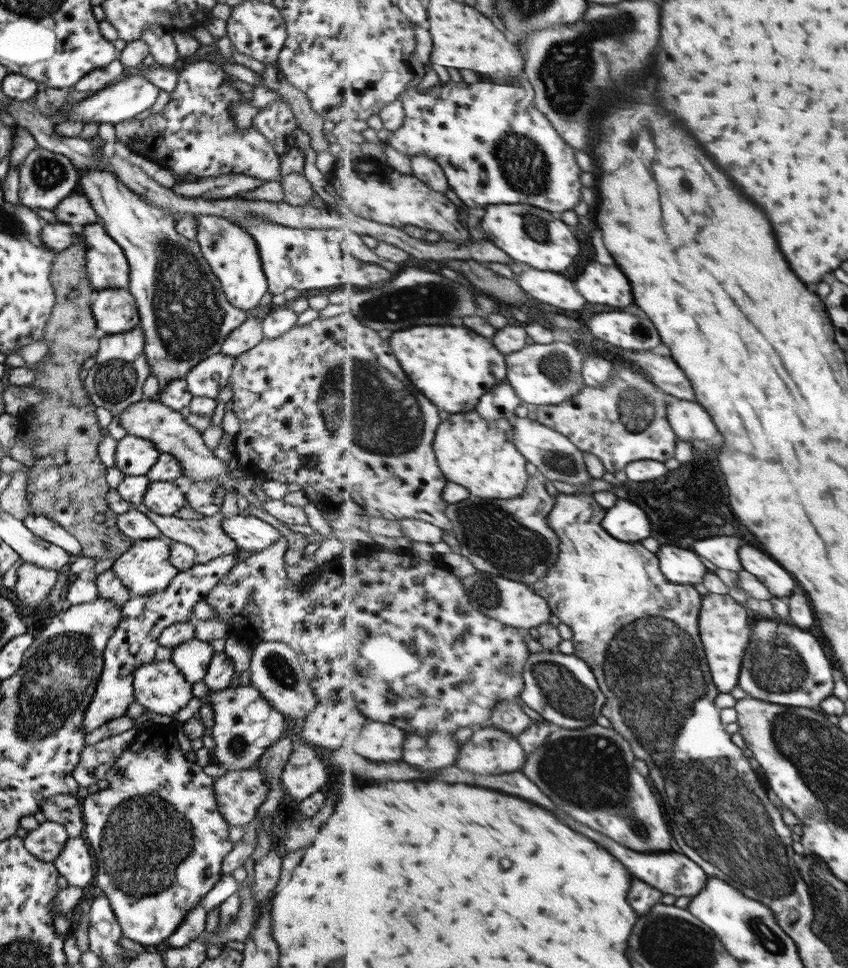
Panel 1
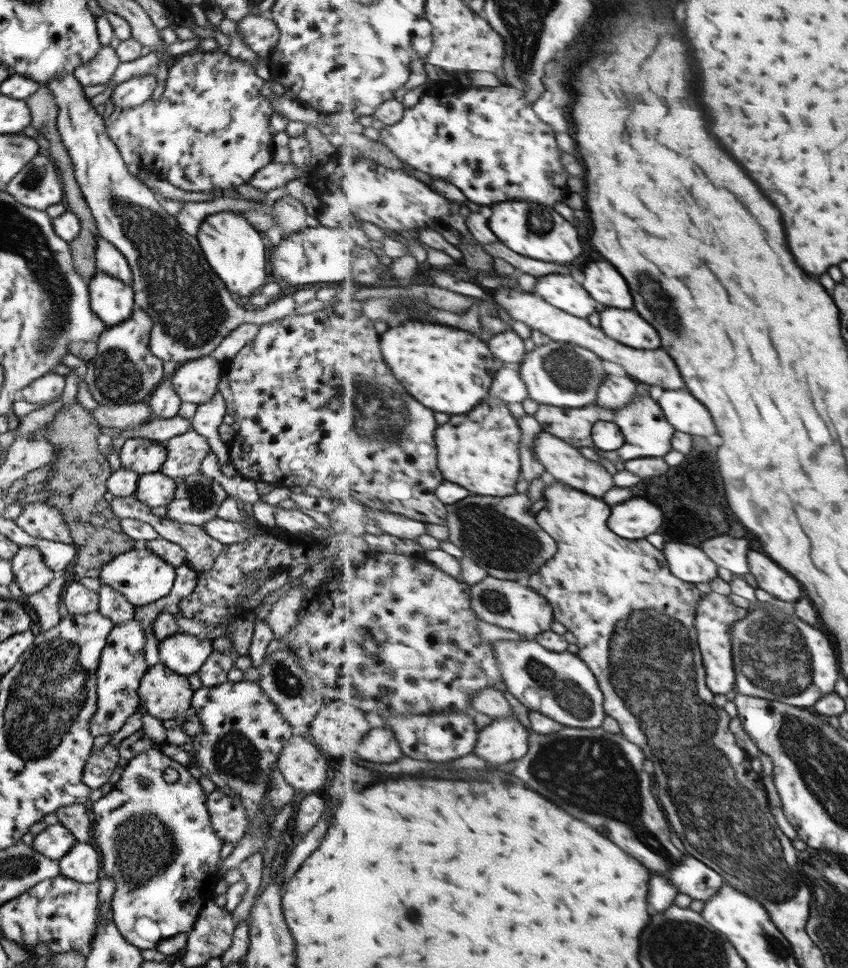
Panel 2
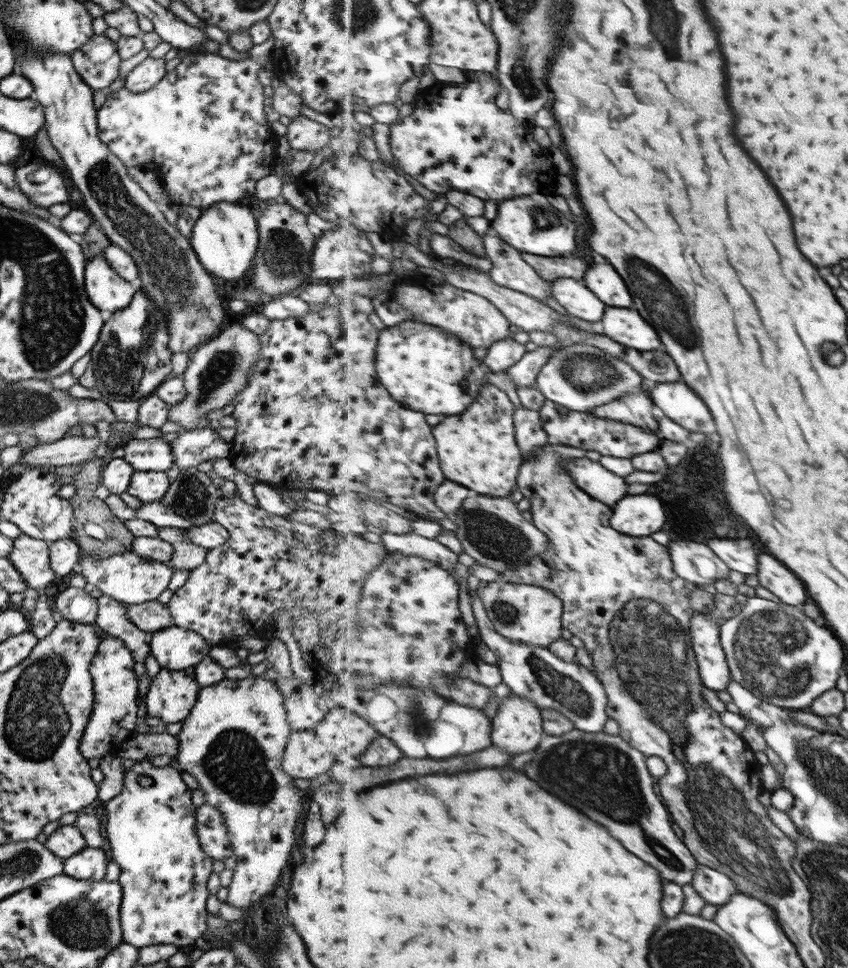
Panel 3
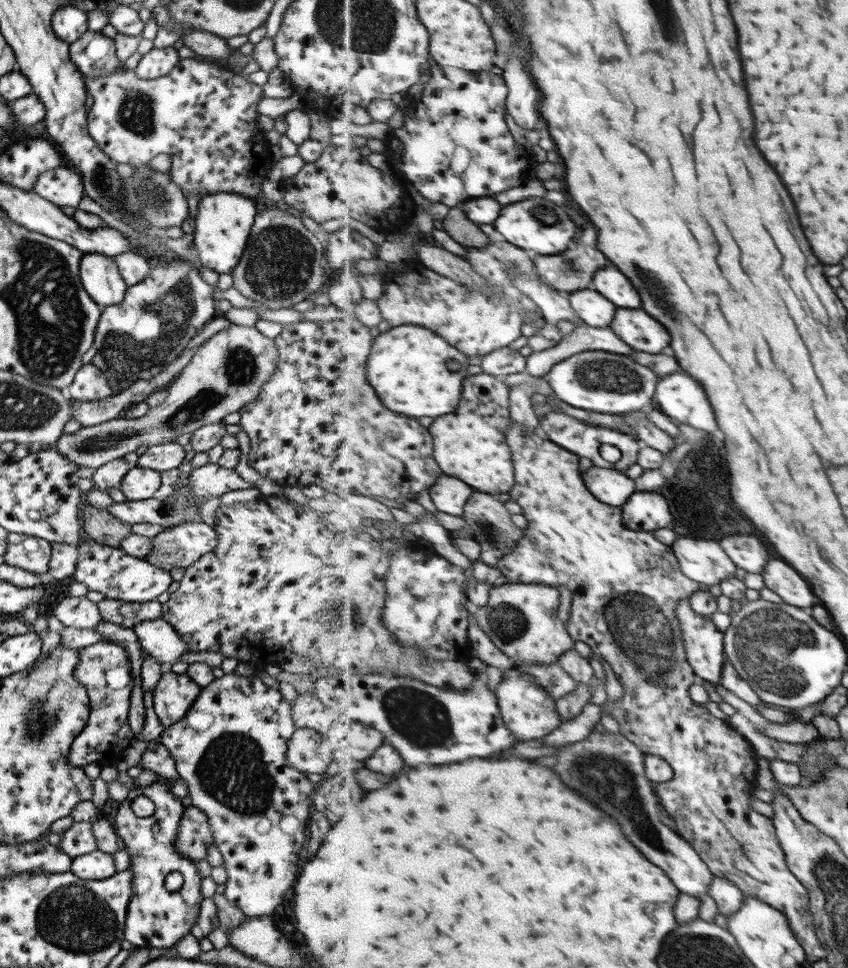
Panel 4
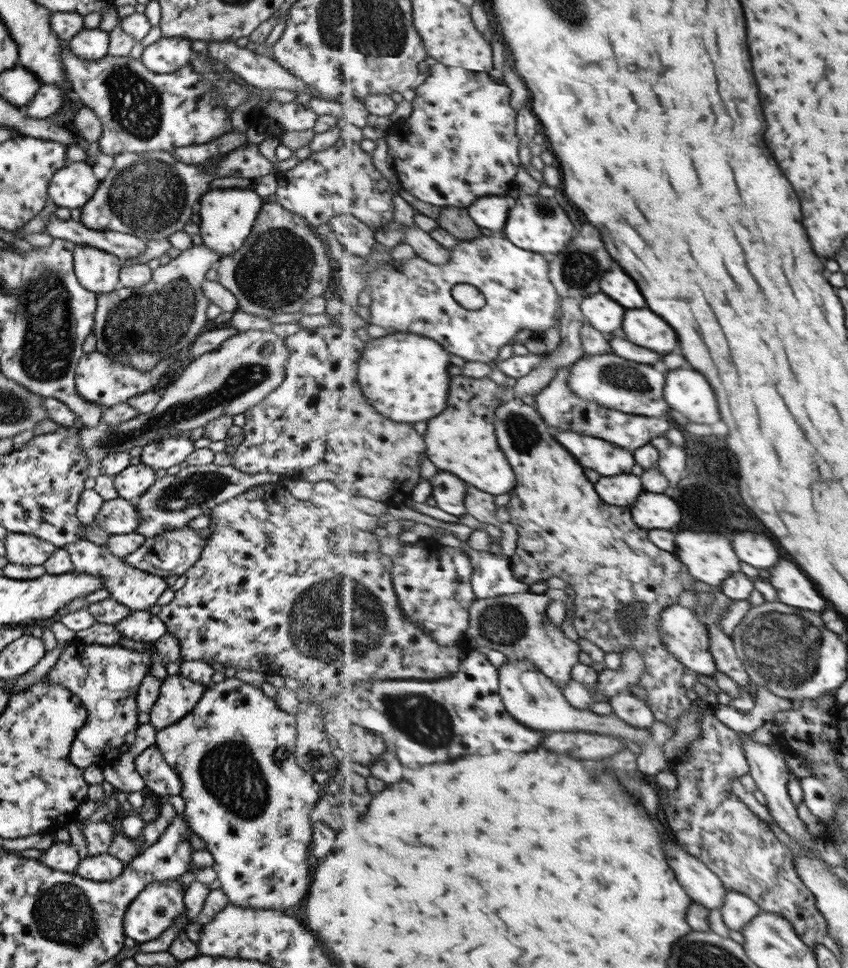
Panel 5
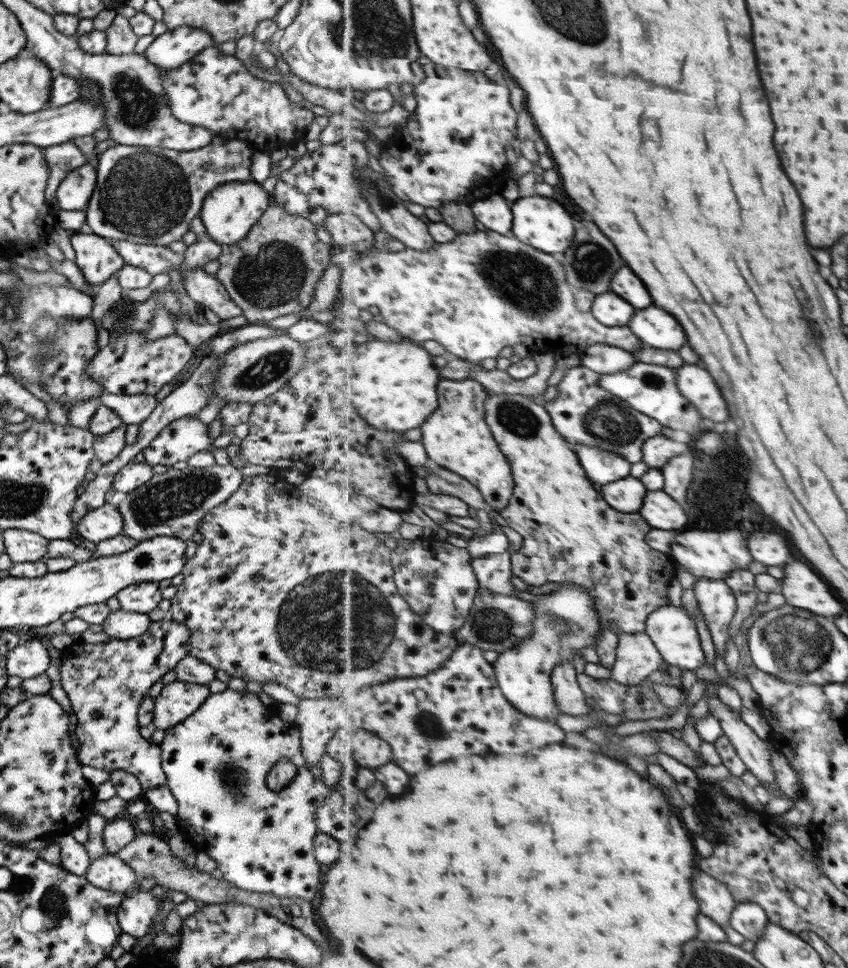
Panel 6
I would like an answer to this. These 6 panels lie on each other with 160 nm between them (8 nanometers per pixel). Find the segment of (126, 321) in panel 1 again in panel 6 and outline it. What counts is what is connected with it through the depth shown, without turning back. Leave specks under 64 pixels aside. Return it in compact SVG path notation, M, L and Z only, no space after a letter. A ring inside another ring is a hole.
M73 232L70 245L74 250L74 263L91 286L103 284L124 263L109 240L96 234Z

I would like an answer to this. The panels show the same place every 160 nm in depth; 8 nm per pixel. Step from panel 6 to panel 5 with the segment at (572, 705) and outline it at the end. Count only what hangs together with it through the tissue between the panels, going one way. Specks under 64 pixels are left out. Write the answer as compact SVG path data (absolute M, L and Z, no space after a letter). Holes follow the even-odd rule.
M543 593L505 594L495 598L477 599L471 605L471 628L467 629L468 650L486 647L498 650L507 657L509 661L532 660L536 662L539 670L542 670L548 678L563 690L572 681L573 670L579 664L581 646L577 642L565 636L561 629L557 628L546 616L549 599Z

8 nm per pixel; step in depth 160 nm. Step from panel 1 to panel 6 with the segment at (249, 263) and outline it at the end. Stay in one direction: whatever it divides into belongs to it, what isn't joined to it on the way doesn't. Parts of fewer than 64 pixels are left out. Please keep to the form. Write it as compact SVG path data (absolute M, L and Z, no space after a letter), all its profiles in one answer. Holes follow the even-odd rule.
M231 181L217 185L203 199L199 218L206 230L205 237L216 240L220 245L231 245L242 240L247 231L257 222L272 199L255 181Z

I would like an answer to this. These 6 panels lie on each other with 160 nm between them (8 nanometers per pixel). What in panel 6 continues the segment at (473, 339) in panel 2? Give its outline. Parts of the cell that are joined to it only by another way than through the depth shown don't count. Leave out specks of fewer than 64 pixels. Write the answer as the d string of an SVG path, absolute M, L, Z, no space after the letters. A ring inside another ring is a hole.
M359 338L354 366L356 378L353 386L347 381L343 388L347 402L353 389L358 413L379 430L405 432L421 428L439 408L437 384L441 382L441 376L431 354L420 343L409 339L394 342Z

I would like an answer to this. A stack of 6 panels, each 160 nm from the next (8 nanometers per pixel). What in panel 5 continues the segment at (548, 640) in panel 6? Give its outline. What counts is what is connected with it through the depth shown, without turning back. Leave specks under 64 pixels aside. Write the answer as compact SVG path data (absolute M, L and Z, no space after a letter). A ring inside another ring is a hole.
M506 660L499 668L500 694L506 709L525 726L543 731L544 733L585 731L601 733L602 735L621 736L634 743L646 742L650 737L649 729L635 728L621 720L614 712L608 715L599 715L590 709L581 710L571 706L567 697L551 678L532 660Z

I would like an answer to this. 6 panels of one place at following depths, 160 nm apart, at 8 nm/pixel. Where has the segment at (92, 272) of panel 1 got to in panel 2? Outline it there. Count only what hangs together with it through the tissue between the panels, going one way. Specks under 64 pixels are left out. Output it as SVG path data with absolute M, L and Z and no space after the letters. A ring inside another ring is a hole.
M100 237L96 242L95 269L127 285L131 284L131 272L125 257L110 242Z

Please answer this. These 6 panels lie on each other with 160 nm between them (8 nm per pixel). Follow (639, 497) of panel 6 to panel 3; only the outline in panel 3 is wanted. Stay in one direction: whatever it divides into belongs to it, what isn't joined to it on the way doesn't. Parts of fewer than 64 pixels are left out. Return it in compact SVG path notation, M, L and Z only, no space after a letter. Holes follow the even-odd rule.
M589 458L566 460L565 468L569 470L573 482L579 482L577 486L583 486L587 494L599 498L609 506L615 506L629 492L629 484L625 482L625 478L613 474L611 470L603 468L599 462L593 462Z

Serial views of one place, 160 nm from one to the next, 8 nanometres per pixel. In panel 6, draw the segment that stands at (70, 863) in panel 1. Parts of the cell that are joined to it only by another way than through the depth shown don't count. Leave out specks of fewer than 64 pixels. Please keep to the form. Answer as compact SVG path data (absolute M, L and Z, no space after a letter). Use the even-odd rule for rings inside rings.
M106 854L90 861L84 877L87 882L111 892L131 895L136 890L137 875L117 855Z

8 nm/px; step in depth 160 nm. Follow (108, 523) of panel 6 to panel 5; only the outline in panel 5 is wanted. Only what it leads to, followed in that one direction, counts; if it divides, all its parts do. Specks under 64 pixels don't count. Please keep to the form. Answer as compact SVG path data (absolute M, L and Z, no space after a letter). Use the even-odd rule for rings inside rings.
M115 498L115 500L107 500L101 504L92 524L109 535L115 535L134 533L139 522L141 522L141 517L133 502Z

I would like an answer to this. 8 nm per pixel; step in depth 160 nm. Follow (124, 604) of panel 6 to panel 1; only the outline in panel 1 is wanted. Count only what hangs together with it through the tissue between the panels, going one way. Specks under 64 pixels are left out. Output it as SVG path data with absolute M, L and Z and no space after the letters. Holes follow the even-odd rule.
M169 538L137 540L129 549L114 559L109 565L119 582L127 588L130 596L147 596L166 588L169 581L174 578L178 570L168 561Z

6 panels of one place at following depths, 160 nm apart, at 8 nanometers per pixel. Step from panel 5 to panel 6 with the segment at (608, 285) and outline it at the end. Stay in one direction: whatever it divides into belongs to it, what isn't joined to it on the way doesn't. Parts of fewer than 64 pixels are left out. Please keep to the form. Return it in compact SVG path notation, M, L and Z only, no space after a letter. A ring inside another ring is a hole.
M627 266L615 274L611 291L628 300L635 308L647 308L653 304L653 298L643 280Z

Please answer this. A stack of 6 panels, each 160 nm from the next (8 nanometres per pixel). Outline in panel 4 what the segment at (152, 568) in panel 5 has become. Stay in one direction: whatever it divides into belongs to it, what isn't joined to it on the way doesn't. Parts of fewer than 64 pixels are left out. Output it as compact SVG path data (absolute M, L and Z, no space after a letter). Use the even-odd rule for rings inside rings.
M183 522L160 531L153 539L153 544L151 552L142 558L145 562L166 570L172 567L186 568L217 546L217 533L205 523Z

